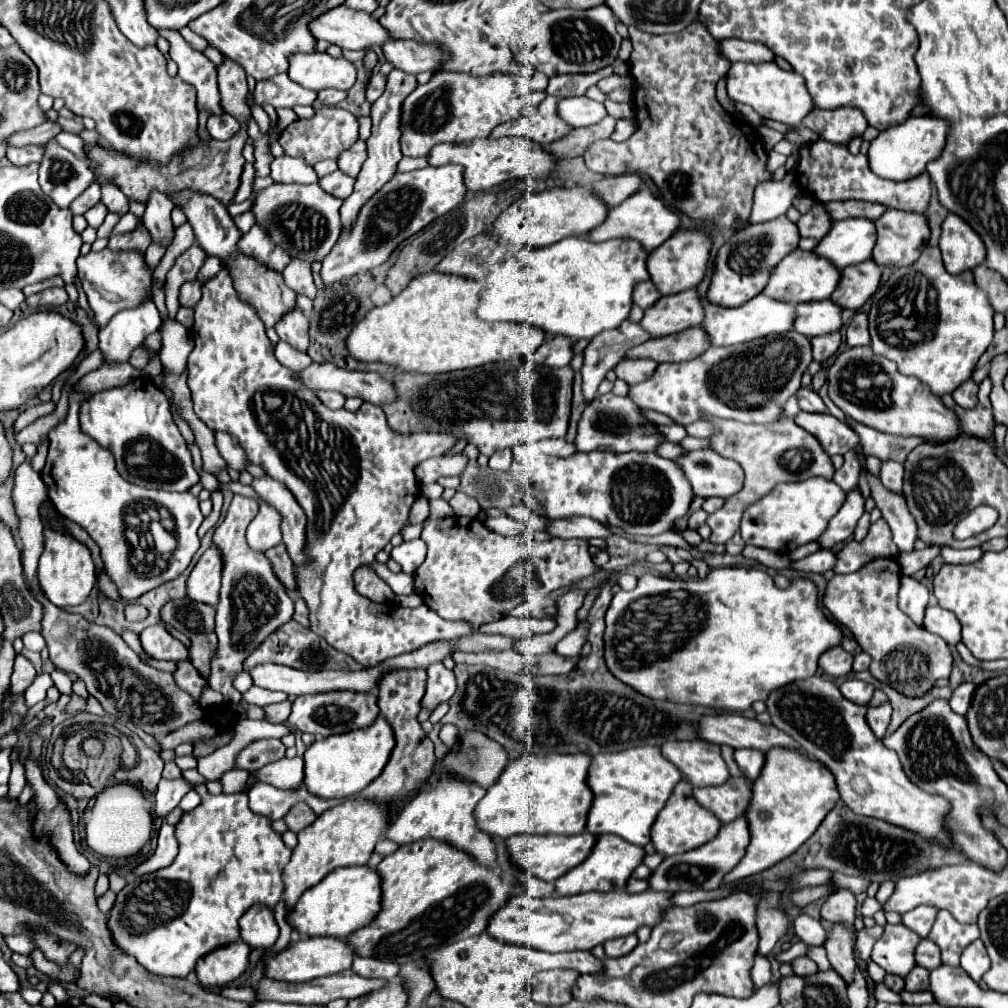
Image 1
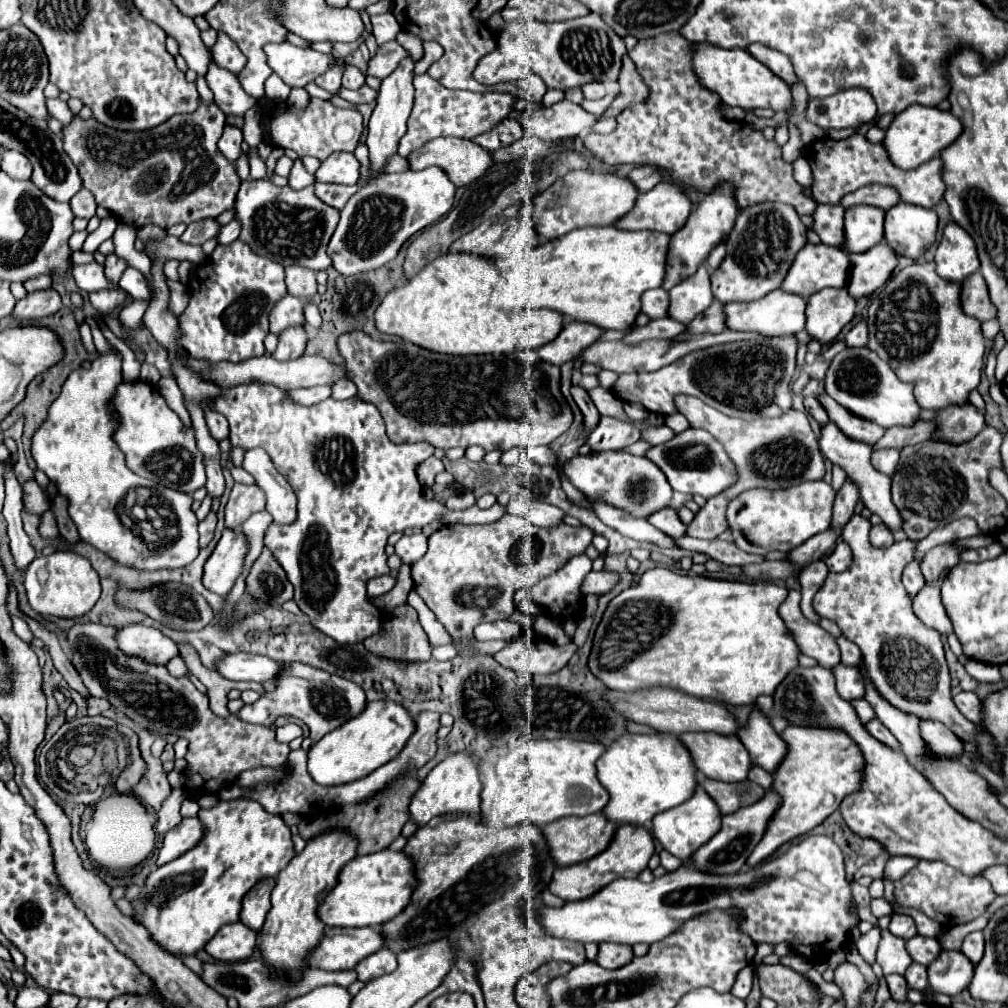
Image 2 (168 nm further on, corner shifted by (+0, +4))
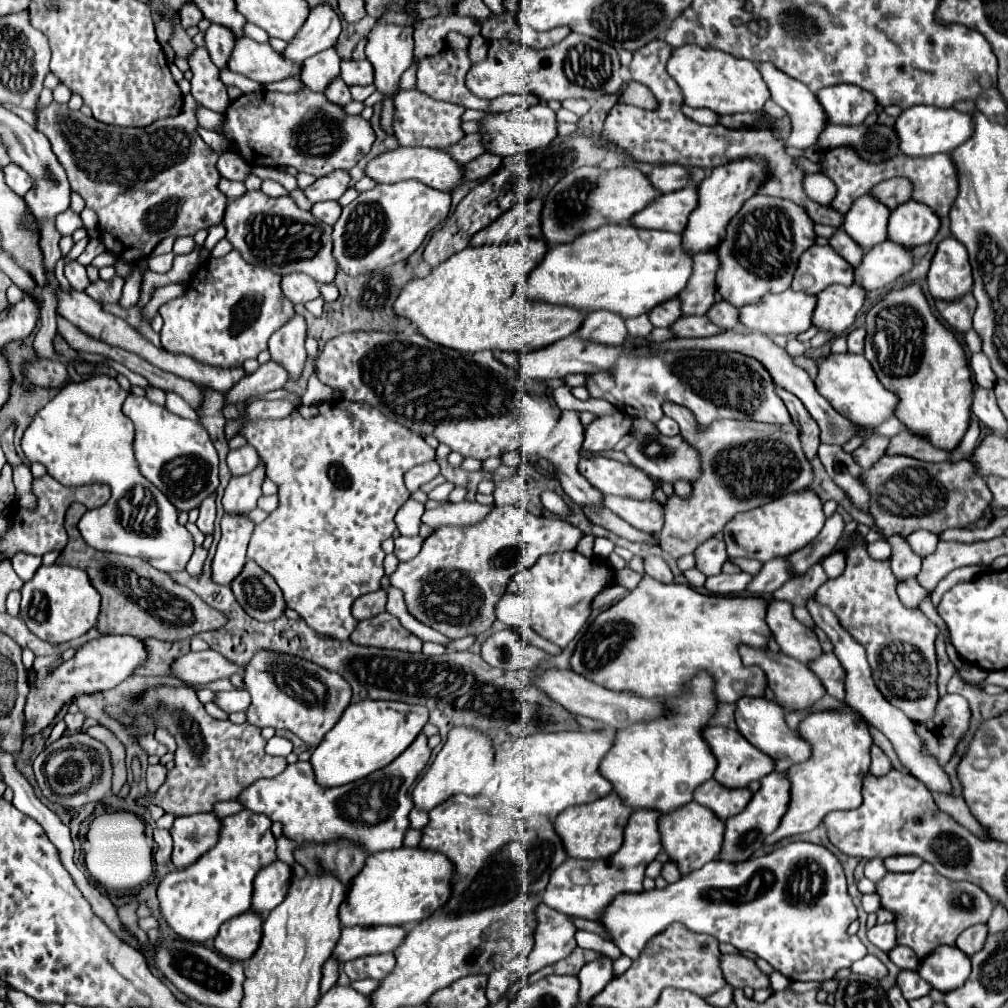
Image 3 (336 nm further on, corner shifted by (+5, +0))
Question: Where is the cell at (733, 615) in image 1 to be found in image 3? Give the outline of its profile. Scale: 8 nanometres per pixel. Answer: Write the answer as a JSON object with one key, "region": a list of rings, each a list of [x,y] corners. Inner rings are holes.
{"region":[[[644,575],[640,585],[624,599],[602,611],[586,629],[570,659],[572,671],[614,691],[634,691],[640,697],[678,697],[700,671],[714,677],[714,693],[720,703],[736,703],[740,697],[762,697],[768,679],[758,665],[742,665],[738,647],[750,645],[754,649],[768,649],[772,637],[766,625],[768,601],[760,595],[702,595],[690,585],[660,583]]]}

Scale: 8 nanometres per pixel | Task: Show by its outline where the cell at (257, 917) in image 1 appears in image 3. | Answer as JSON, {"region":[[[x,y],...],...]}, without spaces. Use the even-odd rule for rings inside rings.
{"region":[[[274,861],[258,873],[254,879],[254,897],[250,911],[258,915],[268,915],[276,905],[280,905],[288,893],[292,879],[290,865],[284,861]]]}

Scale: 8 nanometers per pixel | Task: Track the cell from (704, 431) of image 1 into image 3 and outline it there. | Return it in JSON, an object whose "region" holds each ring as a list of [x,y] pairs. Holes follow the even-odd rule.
{"region":[[[662,417],[662,419],[656,423],[656,429],[658,429],[662,435],[668,435],[668,437],[678,435],[678,425],[676,425],[676,421],[670,419],[670,417]]]}

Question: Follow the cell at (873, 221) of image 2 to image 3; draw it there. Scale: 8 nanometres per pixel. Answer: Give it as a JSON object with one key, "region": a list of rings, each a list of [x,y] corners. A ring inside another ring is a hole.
{"region":[[[862,195],[844,215],[842,229],[866,251],[886,239],[890,209],[870,195]]]}

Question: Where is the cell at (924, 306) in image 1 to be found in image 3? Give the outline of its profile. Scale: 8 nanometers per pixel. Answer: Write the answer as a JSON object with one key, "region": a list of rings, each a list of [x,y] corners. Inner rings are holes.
{"region":[[[908,287],[886,293],[866,313],[866,359],[880,383],[900,397],[896,417],[908,431],[924,435],[940,449],[952,451],[962,441],[972,405],[972,373],[966,351],[956,335],[932,313],[922,287]]]}

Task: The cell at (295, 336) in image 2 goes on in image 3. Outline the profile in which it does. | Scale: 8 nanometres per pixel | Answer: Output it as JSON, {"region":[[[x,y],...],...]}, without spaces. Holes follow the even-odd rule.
{"region":[[[268,361],[264,365],[258,367],[258,371],[254,371],[252,375],[248,375],[246,379],[242,379],[238,385],[234,385],[234,389],[230,389],[230,393],[226,393],[226,403],[246,403],[248,397],[252,395],[260,395],[272,389],[280,389],[286,383],[286,369],[282,369],[282,365],[276,365],[276,361]]]}

